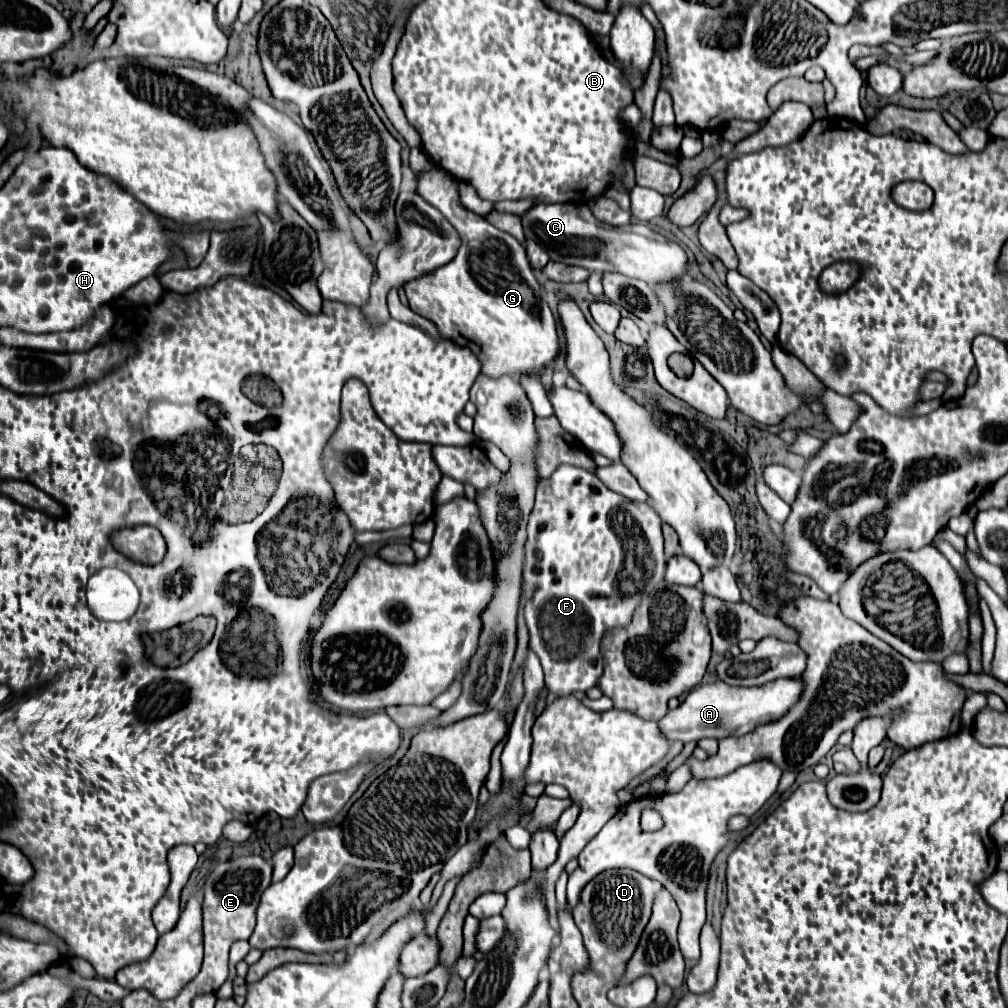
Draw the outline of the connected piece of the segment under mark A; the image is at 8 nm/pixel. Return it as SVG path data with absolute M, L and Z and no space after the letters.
M780 678L774 682L768 682L764 686L730 686L724 682L706 684L700 688L694 688L686 700L676 708L670 710L660 720L660 732L670 742L692 742L702 738L726 738L726 736L744 736L746 732L752 732L760 724L768 724L772 720L778 720L784 716L800 698L802 694L802 682L798 678Z

